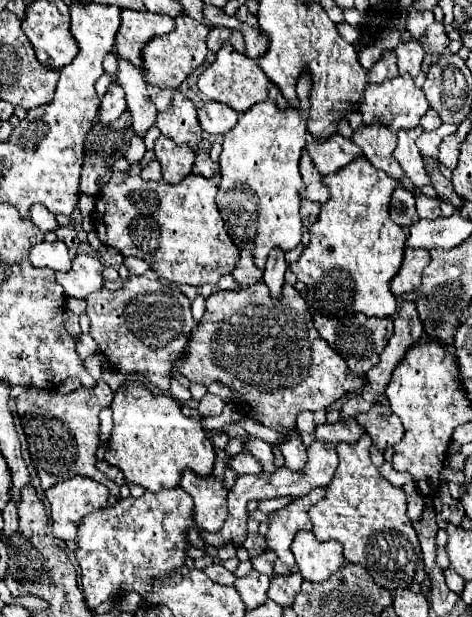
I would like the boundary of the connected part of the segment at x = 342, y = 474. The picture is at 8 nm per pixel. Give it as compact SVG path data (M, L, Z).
M369 434L359 444L337 444L339 466L335 476L325 488L325 498L309 510L313 534L321 542L339 540L345 560L363 564L379 586L387 590L409 588L413 582L421 584L427 578L421 546L407 518L405 492L381 478L369 458L369 446Z

